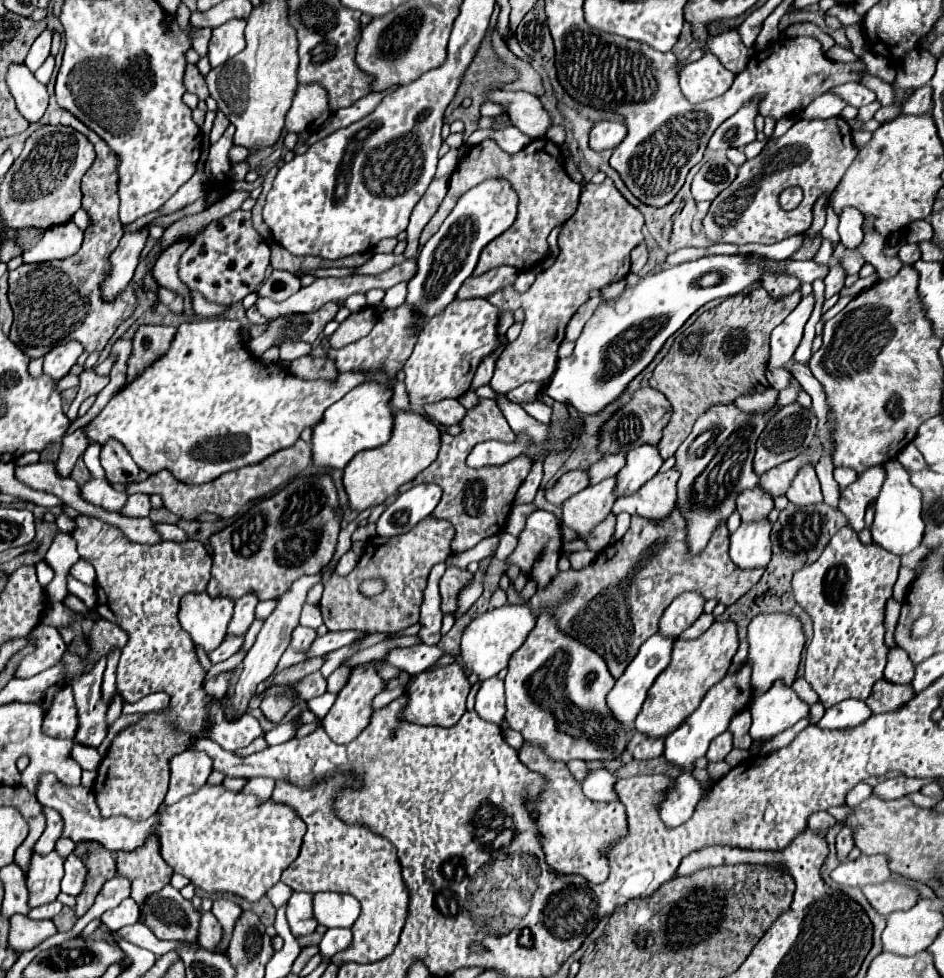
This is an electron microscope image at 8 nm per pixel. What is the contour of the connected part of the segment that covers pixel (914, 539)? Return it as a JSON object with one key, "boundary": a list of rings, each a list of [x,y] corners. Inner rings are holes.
{"boundary":[[[898,460],[886,462],[884,468],[886,468],[886,480],[876,498],[876,514],[874,514],[874,522],[870,526],[872,542],[896,556],[904,556],[904,554],[912,552],[914,548],[918,548],[922,542],[922,534],[924,534],[924,522],[920,516],[922,496],[920,496],[920,490],[910,484],[910,480],[908,480],[910,474]]]}

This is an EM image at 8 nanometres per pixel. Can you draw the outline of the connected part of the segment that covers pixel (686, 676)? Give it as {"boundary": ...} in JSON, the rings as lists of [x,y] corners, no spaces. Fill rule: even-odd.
{"boundary":[[[714,622],[700,638],[674,642],[672,664],[656,678],[652,688],[648,690],[648,698],[636,718],[636,730],[648,736],[666,736],[670,730],[676,730],[682,724],[682,718],[688,718],[694,712],[694,706],[702,700],[702,694],[710,690],[710,686],[718,684],[738,650],[738,634],[732,622]]]}

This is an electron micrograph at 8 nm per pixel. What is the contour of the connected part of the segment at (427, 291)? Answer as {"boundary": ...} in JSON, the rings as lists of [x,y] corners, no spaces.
{"boundary":[[[490,178],[482,184],[464,192],[454,206],[452,214],[442,222],[440,230],[424,244],[418,254],[418,272],[408,282],[408,302],[416,306],[416,310],[428,322],[434,314],[450,304],[456,298],[456,292],[464,284],[464,280],[474,272],[478,264],[478,256],[486,244],[506,232],[518,212],[518,196],[508,180]]]}

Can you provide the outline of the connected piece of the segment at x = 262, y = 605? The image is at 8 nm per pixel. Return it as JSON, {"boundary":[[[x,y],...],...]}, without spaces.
{"boundary":[[[262,600],[262,602],[258,602],[258,606],[256,606],[256,618],[268,618],[270,614],[272,614],[272,610],[276,608],[276,604],[278,604],[278,600]]]}

